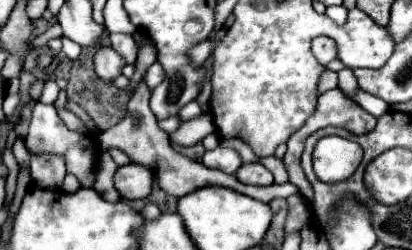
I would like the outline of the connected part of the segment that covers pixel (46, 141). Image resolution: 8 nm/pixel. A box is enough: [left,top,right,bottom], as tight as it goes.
[26,102,98,188]

